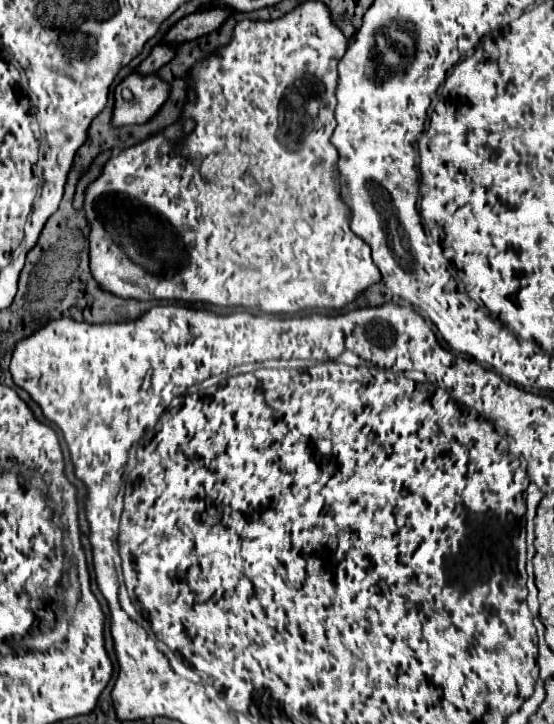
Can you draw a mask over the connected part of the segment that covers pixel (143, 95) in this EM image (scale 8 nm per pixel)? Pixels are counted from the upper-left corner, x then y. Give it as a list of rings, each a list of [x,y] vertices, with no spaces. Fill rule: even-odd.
[[[130,74],[116,86],[116,92],[118,92],[118,100],[112,114],[112,126],[144,124],[160,110],[160,106],[168,98],[168,84],[162,82],[156,74],[152,76]],[[124,88],[132,90],[134,94],[132,102],[122,100],[120,92]]]

